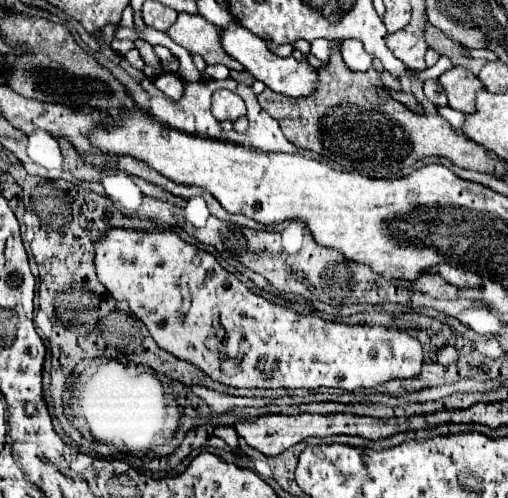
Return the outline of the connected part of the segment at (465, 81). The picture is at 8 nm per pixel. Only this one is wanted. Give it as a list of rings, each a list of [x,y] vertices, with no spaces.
[[[453,67],[445,71],[437,83],[445,89],[449,107],[463,113],[471,113],[475,109],[475,93],[483,87],[481,81],[465,67]]]

